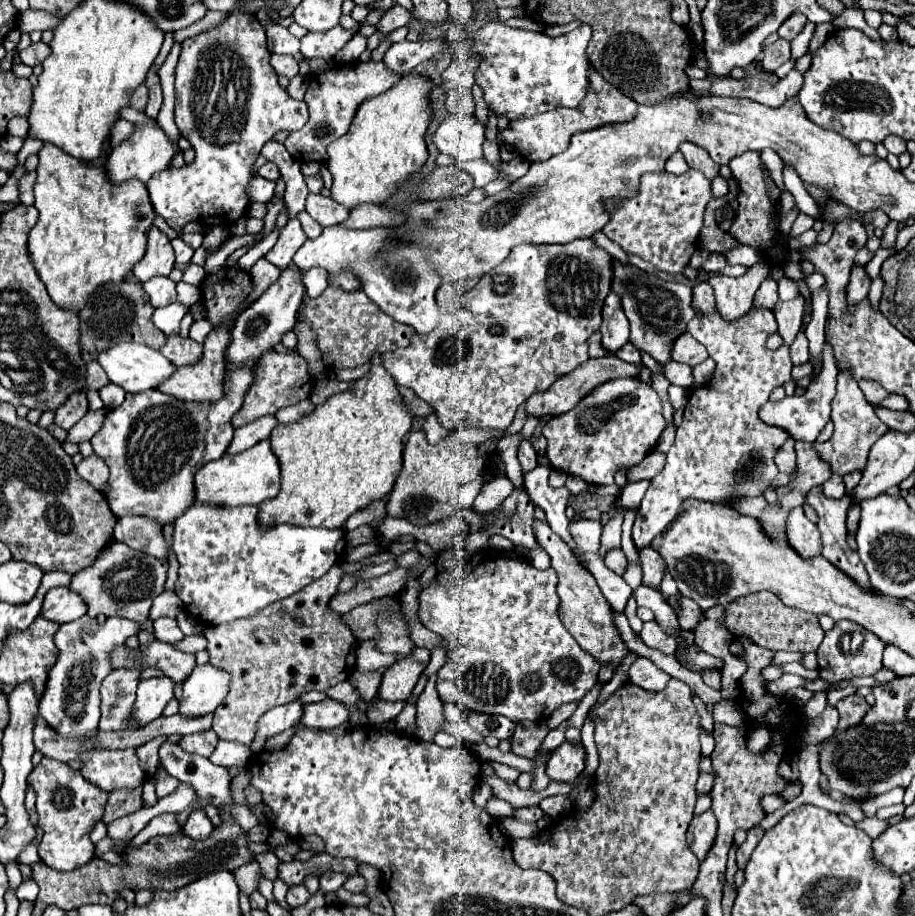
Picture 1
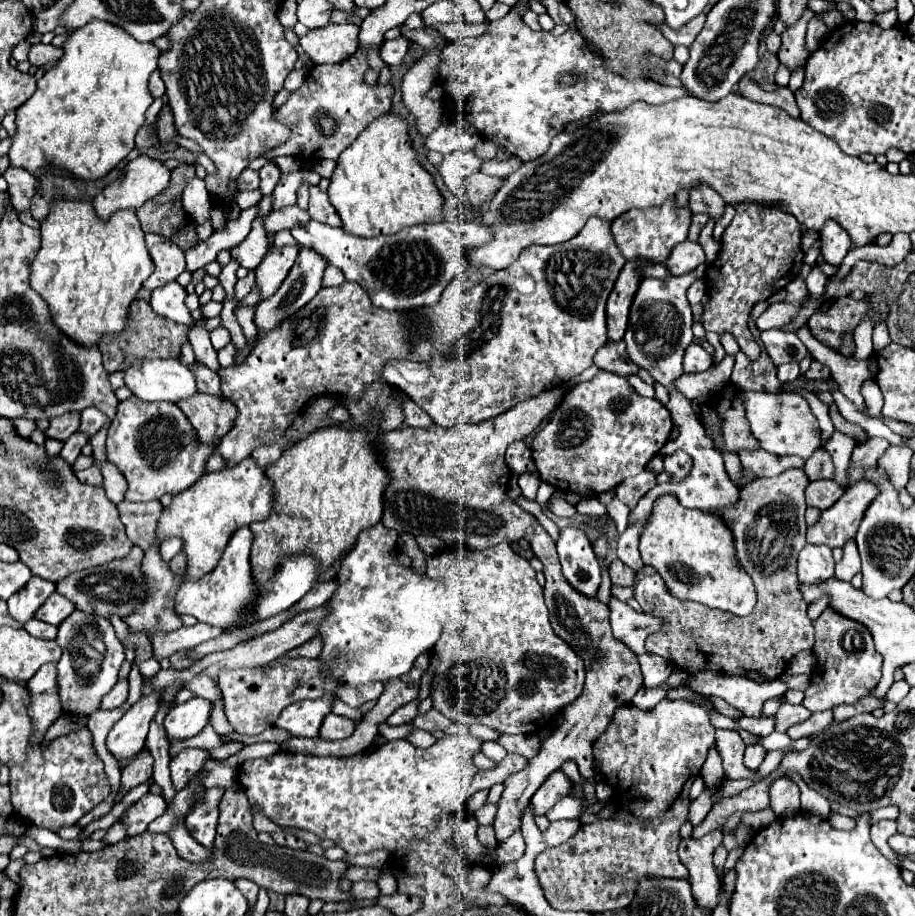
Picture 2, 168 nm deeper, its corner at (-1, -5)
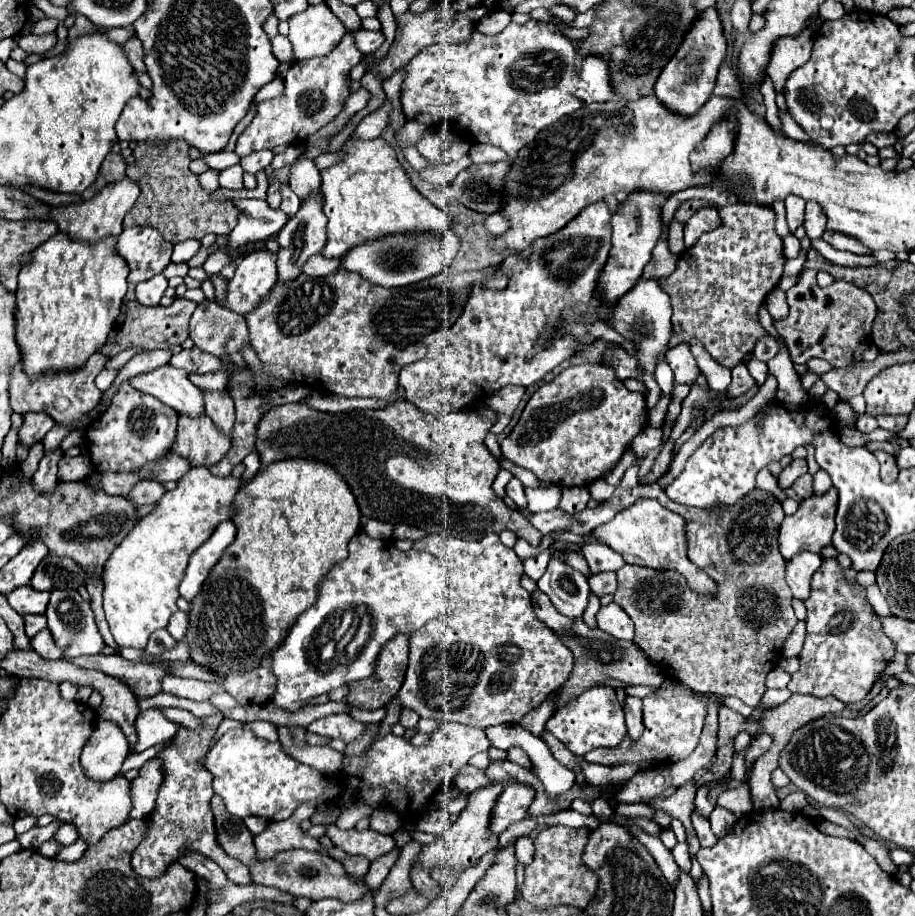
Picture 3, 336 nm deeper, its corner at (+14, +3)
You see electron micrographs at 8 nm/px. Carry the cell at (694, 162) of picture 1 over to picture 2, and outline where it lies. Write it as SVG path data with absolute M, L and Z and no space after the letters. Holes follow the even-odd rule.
M695 184L691 188L691 192L689 192L689 204L691 204L691 210L695 214L697 212L707 212L715 220L723 214L723 208L725 208L725 202L723 202L721 194L715 192L707 184Z

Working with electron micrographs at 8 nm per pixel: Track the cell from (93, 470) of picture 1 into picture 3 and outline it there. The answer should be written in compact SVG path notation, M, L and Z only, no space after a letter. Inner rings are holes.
M62 456L58 462L58 480L62 482L78 482L86 480L92 472L92 462L88 456Z

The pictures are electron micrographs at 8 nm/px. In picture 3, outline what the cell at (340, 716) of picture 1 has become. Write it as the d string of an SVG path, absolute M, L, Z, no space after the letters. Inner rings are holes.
M332 714L332 716L326 716L326 718L314 720L308 726L308 732L322 734L322 736L328 736L328 738L338 738L346 744L362 738L366 730L368 730L368 724L362 724L348 714Z

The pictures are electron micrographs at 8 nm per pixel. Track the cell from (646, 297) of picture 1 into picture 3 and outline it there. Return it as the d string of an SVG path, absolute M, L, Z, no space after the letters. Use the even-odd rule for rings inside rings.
M640 280L628 294L624 294L618 304L614 306L614 318L612 328L620 332L624 338L630 338L640 346L640 366L644 370L652 370L656 366L656 356L664 356L668 350L668 334L670 334L670 316L672 308L668 302L668 296L664 296L664 290L660 290L658 280Z

